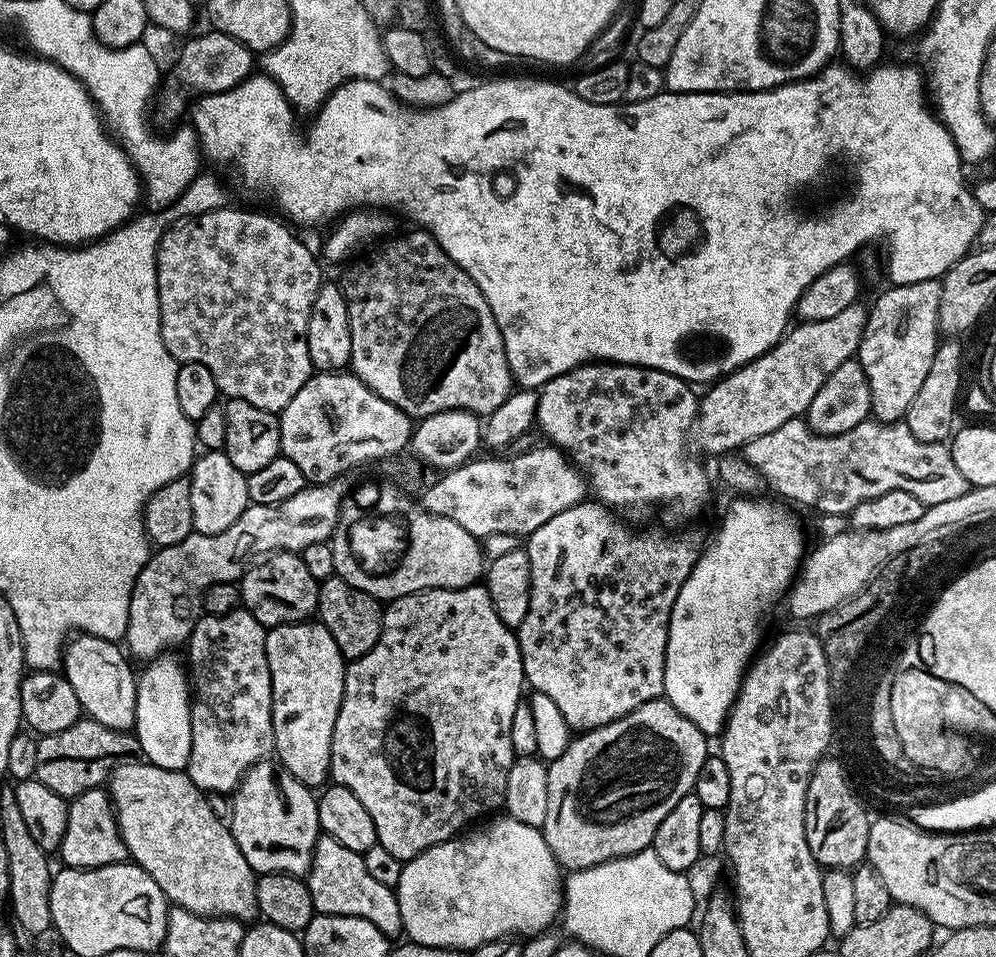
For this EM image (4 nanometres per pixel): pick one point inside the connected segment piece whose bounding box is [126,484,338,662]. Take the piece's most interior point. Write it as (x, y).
(161, 616)

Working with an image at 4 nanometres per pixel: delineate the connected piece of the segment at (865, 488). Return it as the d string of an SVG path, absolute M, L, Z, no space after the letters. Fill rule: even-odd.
M875 418L858 422L854 430L833 436L816 435L803 419L787 420L778 426L778 430L770 430L770 434L761 434L746 442L742 457L757 472L761 481L765 485L768 483L777 492L777 497L785 496L780 498L793 500L804 508L813 508L816 514L826 516L848 516L862 501L878 498L878 494L890 494L890 490L906 490L906 494L914 494L918 502L927 506L946 502L950 498L962 498L962 494L966 494L970 487L966 478L958 474L952 449L947 443L922 442L910 434L907 424L885 424L883 420Z

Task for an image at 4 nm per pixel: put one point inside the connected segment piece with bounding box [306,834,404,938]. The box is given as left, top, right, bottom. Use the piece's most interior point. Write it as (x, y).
(339, 884)

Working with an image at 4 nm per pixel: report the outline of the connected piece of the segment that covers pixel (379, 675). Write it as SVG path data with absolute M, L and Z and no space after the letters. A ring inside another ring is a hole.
M474 583L469 588L425 588L423 592L411 592L408 596L391 601L384 608L378 642L366 655L351 661L344 669L342 706L338 710L338 722L334 722L334 738L330 742L331 783L346 786L346 790L354 790L358 802L362 802L370 818L374 818L377 844L390 850L390 854L394 854L394 858L401 862L413 860L419 852L461 835L479 821L476 819L480 815L491 817L497 810L504 808L506 782L514 759L510 726L514 723L514 710L518 710L522 703L523 696L520 695L523 692L526 692L526 681L520 641L517 633L500 620L484 586Z

